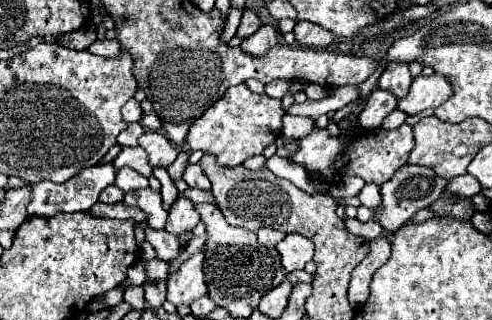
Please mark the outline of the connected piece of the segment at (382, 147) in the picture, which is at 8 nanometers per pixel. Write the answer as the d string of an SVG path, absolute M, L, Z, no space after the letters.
M400 125L394 131L388 129L372 129L372 131L358 131L352 137L352 147L344 151L338 137L332 137L328 129L314 127L306 137L298 139L298 151L290 159L290 163L304 165L310 175L320 175L328 183L344 179L344 177L362 177L366 183L382 185L386 183L396 169L408 163L408 155L414 149L414 137L410 125Z

